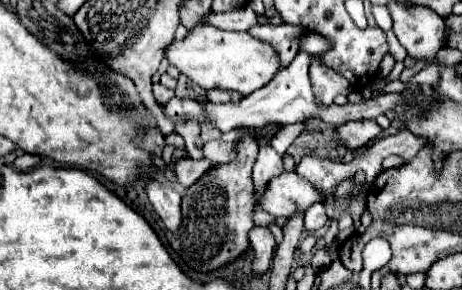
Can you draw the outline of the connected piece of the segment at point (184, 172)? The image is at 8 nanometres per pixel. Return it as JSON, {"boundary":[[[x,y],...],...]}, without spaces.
{"boundary":[[[179,157],[179,159],[175,159],[175,175],[177,175],[179,185],[183,185],[187,189],[209,167],[211,167],[211,161],[205,161],[205,159],[199,159],[199,161],[197,159],[191,159],[191,157]]]}

